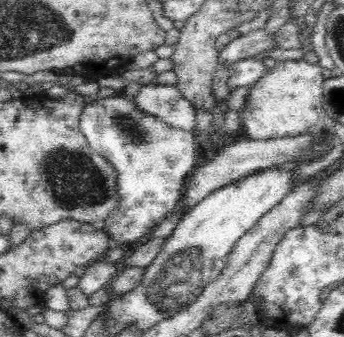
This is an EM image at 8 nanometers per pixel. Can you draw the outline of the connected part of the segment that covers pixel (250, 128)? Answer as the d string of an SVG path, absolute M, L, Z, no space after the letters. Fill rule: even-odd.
M301 58L272 64L270 72L252 86L246 98L246 106L240 111L240 119L244 124L242 132L249 140L305 134L306 130L322 121L325 79L319 63L308 63Z

